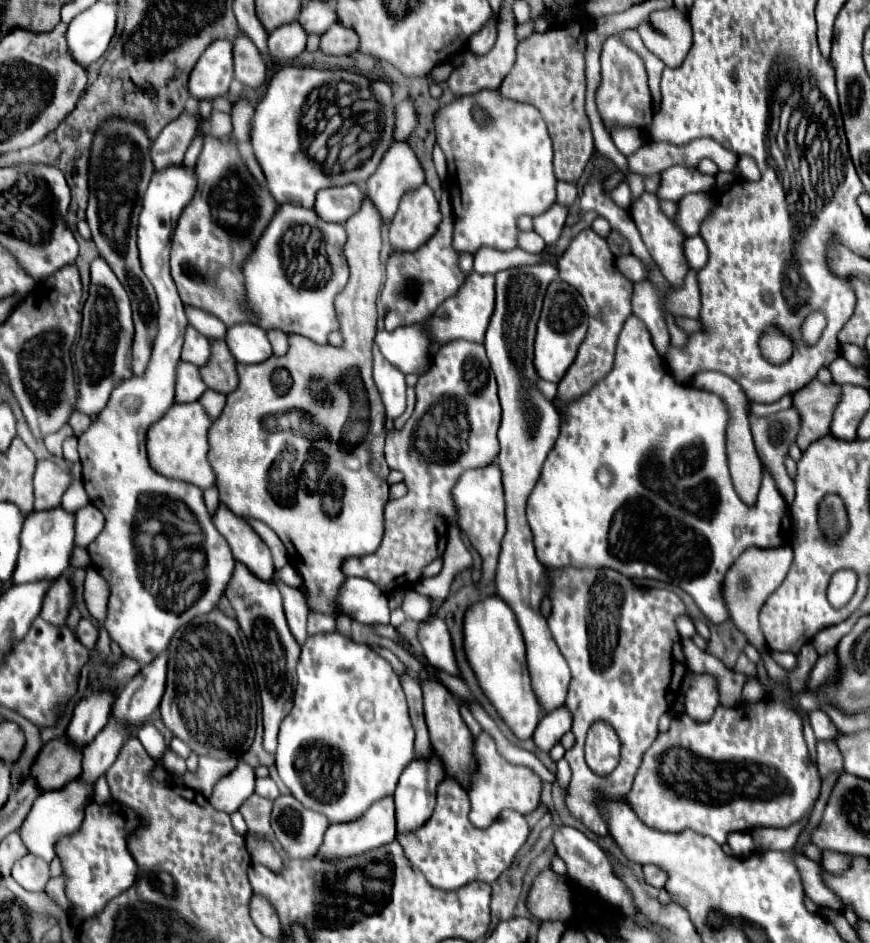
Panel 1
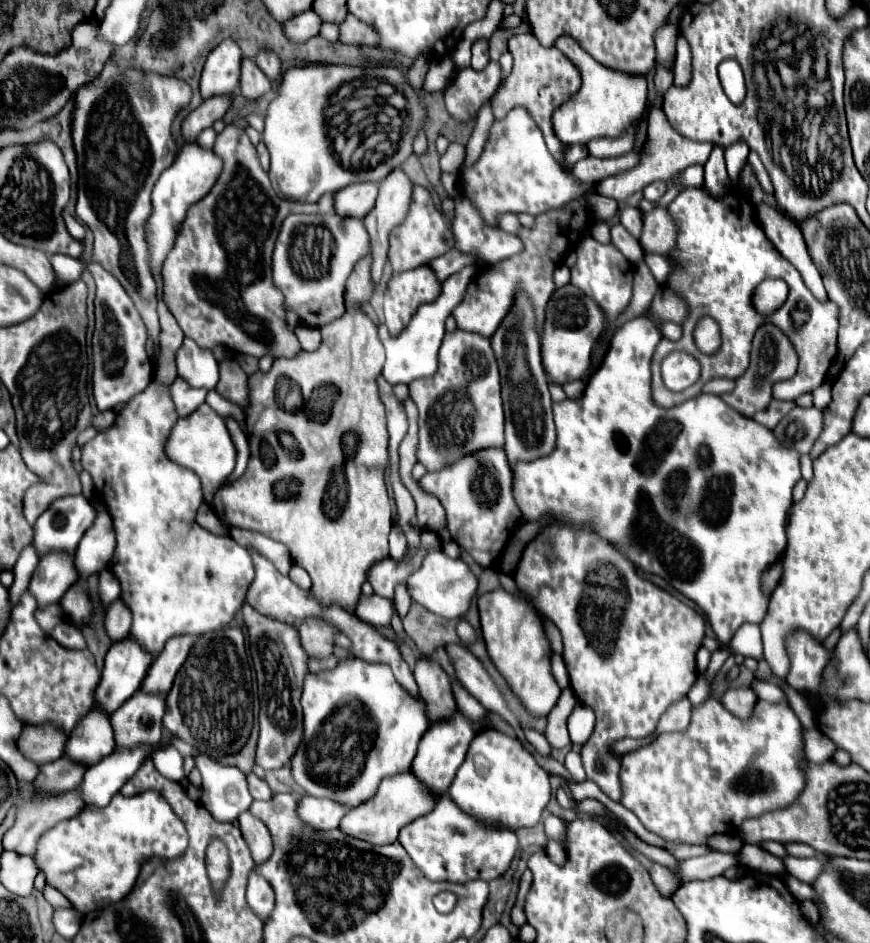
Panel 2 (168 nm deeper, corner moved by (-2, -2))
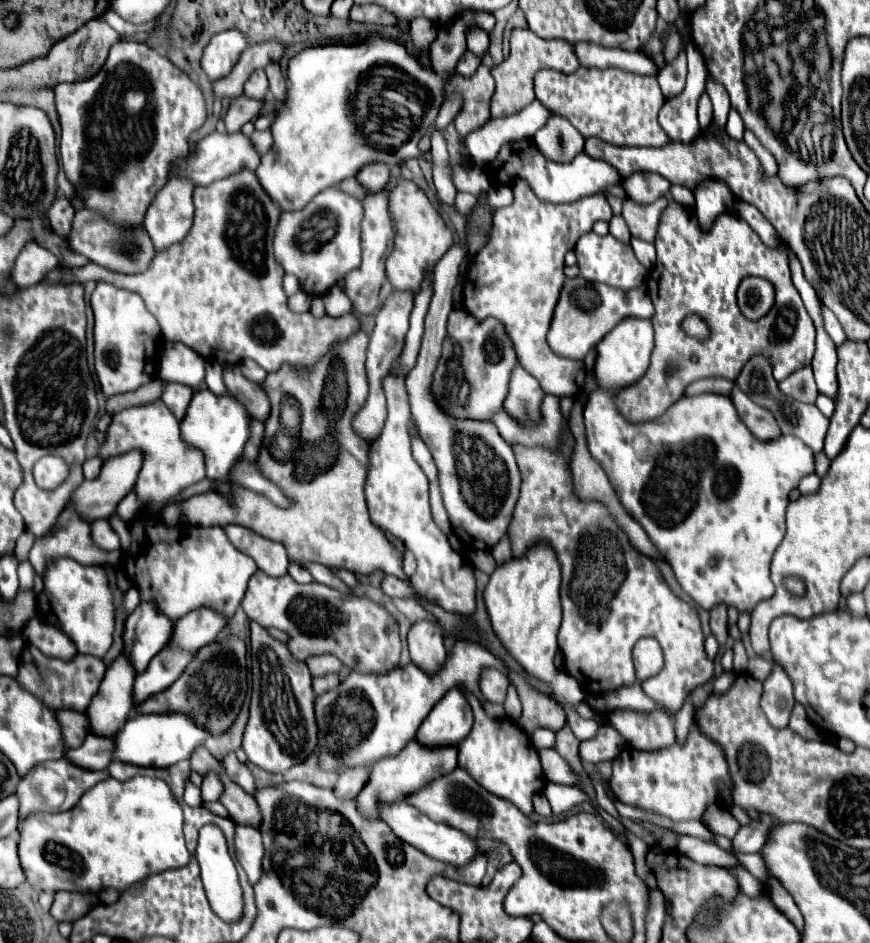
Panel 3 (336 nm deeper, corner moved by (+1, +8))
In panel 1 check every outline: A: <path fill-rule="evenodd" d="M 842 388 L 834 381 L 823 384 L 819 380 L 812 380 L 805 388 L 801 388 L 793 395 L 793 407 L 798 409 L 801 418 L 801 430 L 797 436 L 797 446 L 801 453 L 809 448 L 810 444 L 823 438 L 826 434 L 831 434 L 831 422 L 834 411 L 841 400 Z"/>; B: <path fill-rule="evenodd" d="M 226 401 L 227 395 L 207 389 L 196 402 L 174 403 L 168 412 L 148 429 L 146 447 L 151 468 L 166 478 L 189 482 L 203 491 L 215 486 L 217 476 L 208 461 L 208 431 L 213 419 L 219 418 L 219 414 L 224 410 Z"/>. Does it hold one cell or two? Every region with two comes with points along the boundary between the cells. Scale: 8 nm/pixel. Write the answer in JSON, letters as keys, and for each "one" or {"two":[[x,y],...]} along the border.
{"A":"one","B":{"two":[[196,401],[204,410],[212,419]]}}

